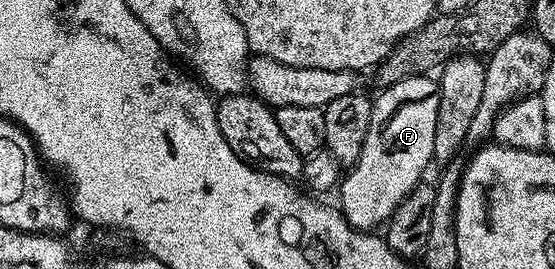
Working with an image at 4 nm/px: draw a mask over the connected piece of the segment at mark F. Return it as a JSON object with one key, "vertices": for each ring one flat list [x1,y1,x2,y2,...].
{"vertices":[[420,74,414,78,404,78,394,86,384,87,378,98,372,99,373,111,371,124,367,128,367,140,363,140,363,152,355,166,348,167,347,173,339,183,341,215,353,225,354,230,376,231,384,227,390,216,399,208,399,204,422,181,421,178,434,161,433,145,435,144,435,120,437,119,437,94,432,77]]}

